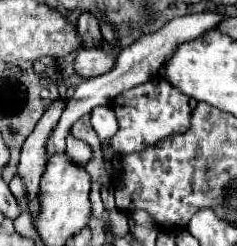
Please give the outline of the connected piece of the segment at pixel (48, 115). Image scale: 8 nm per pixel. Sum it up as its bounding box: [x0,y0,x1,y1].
[18,99,64,217]

